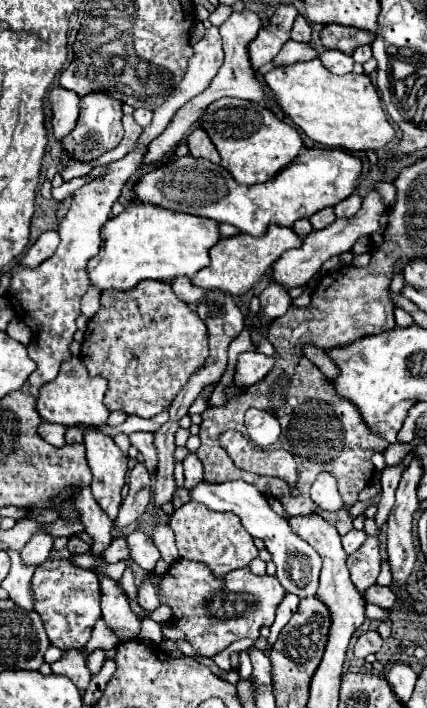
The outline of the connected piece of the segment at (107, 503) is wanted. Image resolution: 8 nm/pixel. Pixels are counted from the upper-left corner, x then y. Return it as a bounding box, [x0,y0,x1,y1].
[84,427,128,519]

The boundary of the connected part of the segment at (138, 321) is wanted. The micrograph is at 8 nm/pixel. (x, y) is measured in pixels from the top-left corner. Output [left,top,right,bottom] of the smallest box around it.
[82,281,208,419]

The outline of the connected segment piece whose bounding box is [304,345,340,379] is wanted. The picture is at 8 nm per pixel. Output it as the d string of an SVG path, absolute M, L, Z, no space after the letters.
M308 345L308 347L304 349L304 353L306 353L306 357L308 357L312 363L318 365L318 368L328 379L334 379L334 377L340 373L338 367L336 367L336 363L334 363L324 351Z

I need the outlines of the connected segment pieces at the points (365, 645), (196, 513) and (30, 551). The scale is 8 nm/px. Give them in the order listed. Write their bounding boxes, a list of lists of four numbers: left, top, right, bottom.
[[354,631,382,659],[170,501,258,577],[22,531,54,565]]

